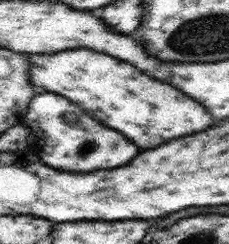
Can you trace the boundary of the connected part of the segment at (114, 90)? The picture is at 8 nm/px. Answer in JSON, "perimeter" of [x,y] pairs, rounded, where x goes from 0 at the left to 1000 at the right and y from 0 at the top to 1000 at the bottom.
{"perimeter":[[[336,197],[336,205],[301,205],[301,213],[275,205],[240,213],[240,221],[205,221],[205,230],[162,221],[162,230],[131,230],[127,250],[135,250],[135,279],[127,279],[135,344],[157,373],[262,385],[293,410],[345,426],[389,475],[424,484],[459,516],[546,549],[607,607],[677,607],[677,598],[738,582],[755,566],[817,557],[843,541],[878,541],[921,508],[913,459],[895,459],[895,443],[878,443],[878,426],[860,426],[860,410],[799,393],[747,344],[712,344],[659,311],[633,311],[590,270],[563,270],[555,254],[511,246],[493,230],[406,213],[380,197]]]}

